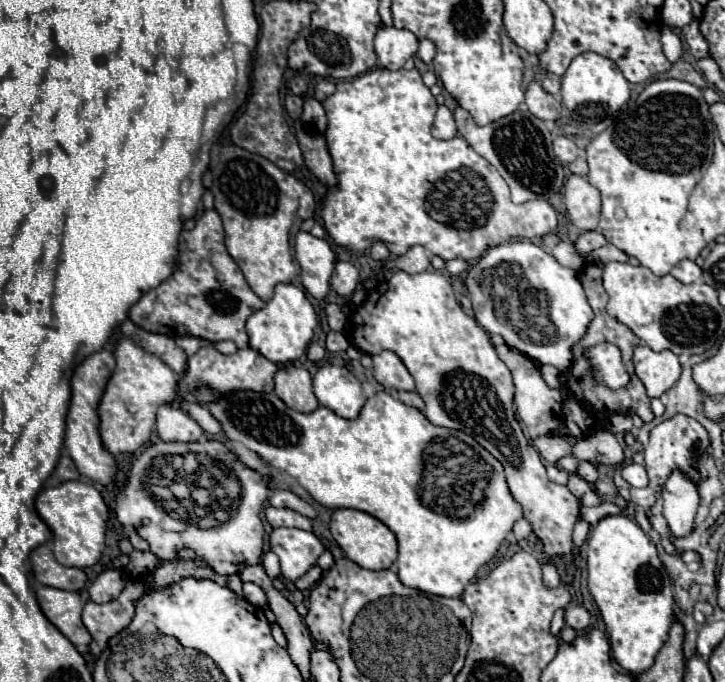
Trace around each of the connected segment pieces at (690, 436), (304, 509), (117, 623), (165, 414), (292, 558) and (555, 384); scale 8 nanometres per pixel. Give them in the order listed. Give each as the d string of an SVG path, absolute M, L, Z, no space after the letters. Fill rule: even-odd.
M677 414L665 422L661 422L659 426L655 426L651 430L651 438L649 444L645 446L643 452L643 460L645 460L645 468L649 474L649 484L645 488L639 490L631 490L631 502L641 506L641 508L651 508L655 504L655 492L659 486L665 484L665 480L671 476L673 470L679 470L683 474L687 474L695 486L699 486L701 480L707 478L707 470L705 470L705 458L707 458L707 448L709 448L709 436L707 430L693 418Z
M277 490L277 492L273 492L273 496L269 498L269 504L275 506L275 508L291 508L291 510L295 510L295 512L307 516L307 518L315 518L317 516L311 504L303 502L299 496L295 496L289 490Z
M135 580L127 582L123 588L121 596L109 604L97 604L97 602L87 602L83 608L83 624L93 636L93 642L89 644L89 652L93 656L99 656L107 642L121 632L123 628L129 626L129 622L135 616L135 600L145 592L143 582Z
M161 406L157 412L157 436L163 442L199 442L203 430L193 418L173 406Z
M275 528L269 536L269 546L281 560L281 574L287 584L301 578L323 552L319 538L299 528Z
M541 366L541 376L549 388L561 388L561 374L553 366Z

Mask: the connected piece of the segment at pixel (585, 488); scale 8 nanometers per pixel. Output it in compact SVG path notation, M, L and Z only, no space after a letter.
M571 474L571 476L569 476L567 488L569 488L569 490L571 490L571 494L573 494L573 496L577 496L577 498L583 498L583 496L585 496L585 492L589 492L589 490L591 490L591 486L589 486L583 478L579 478L577 474Z

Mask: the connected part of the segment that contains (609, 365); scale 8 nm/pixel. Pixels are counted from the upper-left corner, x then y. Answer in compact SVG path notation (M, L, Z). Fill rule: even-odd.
M613 344L593 346L587 354L591 358L595 378L599 378L605 386L617 390L629 382L629 374L625 372L625 366L621 362L621 352L617 352Z

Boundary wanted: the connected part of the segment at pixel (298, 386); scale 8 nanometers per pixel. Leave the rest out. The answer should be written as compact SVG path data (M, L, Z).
M283 366L275 374L275 394L293 410L309 414L319 408L319 402L313 394L311 374L305 368Z

